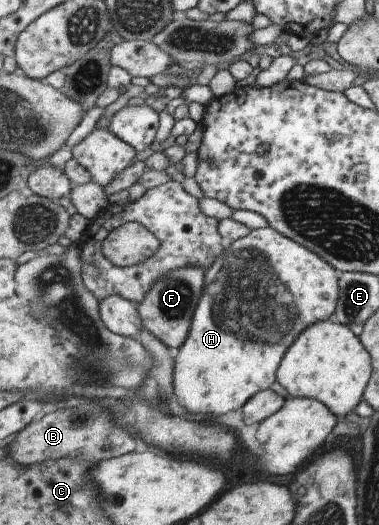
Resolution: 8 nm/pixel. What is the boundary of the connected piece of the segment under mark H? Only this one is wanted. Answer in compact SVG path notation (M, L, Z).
M269 226L265 228L255 228L245 237L237 239L225 244L223 253L204 270L204 285L199 301L195 305L189 331L185 337L185 341L177 348L174 361L172 365L172 395L173 402L180 408L180 410L189 413L189 415L202 416L202 417L219 417L228 411L235 411L239 409L249 397L253 397L255 393L269 389L271 383L276 381L276 369L279 365L281 356L284 351L289 347L289 344L301 333L307 325L317 323L317 321L325 321L329 319L329 315L333 313L337 303L337 271L334 270L326 261L311 253L308 249L297 245L294 241L287 239L284 235L277 233L277 230L271 229Z

